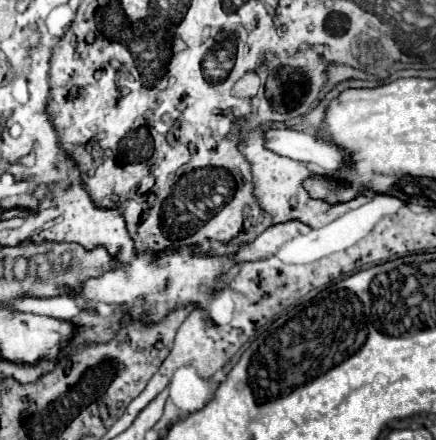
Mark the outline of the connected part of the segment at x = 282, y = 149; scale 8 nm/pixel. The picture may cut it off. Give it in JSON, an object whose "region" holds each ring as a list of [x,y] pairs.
{"region":[[[283,125],[267,129],[263,133],[263,145],[265,145],[265,149],[269,149],[277,155],[291,157],[291,159],[303,161],[303,163],[313,163],[313,165],[321,167],[325,173],[337,171],[343,165],[347,165],[345,153],[333,141],[315,139],[307,133],[293,131]]]}

